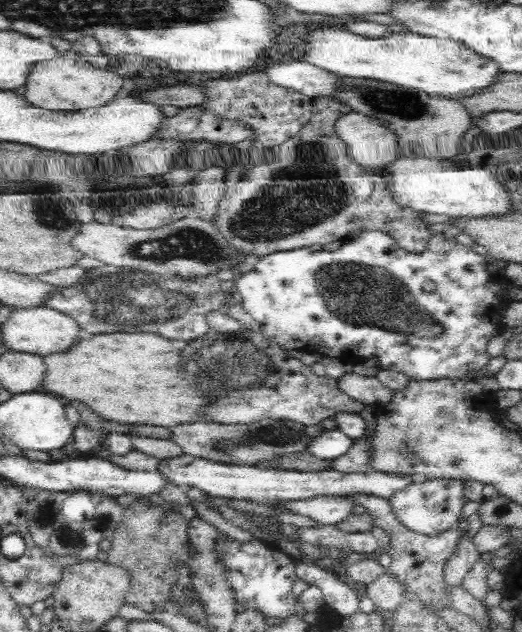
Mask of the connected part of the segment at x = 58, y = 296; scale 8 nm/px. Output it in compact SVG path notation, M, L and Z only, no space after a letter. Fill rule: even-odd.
M104 264L84 270L82 278L76 282L64 287L54 285L56 292L52 292L52 296L46 298L42 307L56 309L60 313L67 314L76 321L79 328L93 335L100 333L158 333L178 342L187 342L200 340L200 336L208 336L210 330L207 313L225 310L229 305L229 295L220 289L219 282L216 272L196 279L173 279L172 276L154 274L152 271Z

